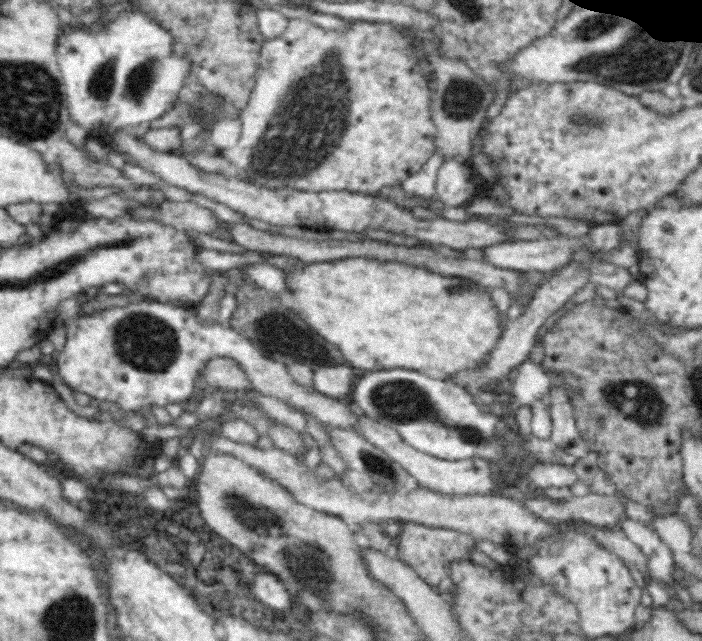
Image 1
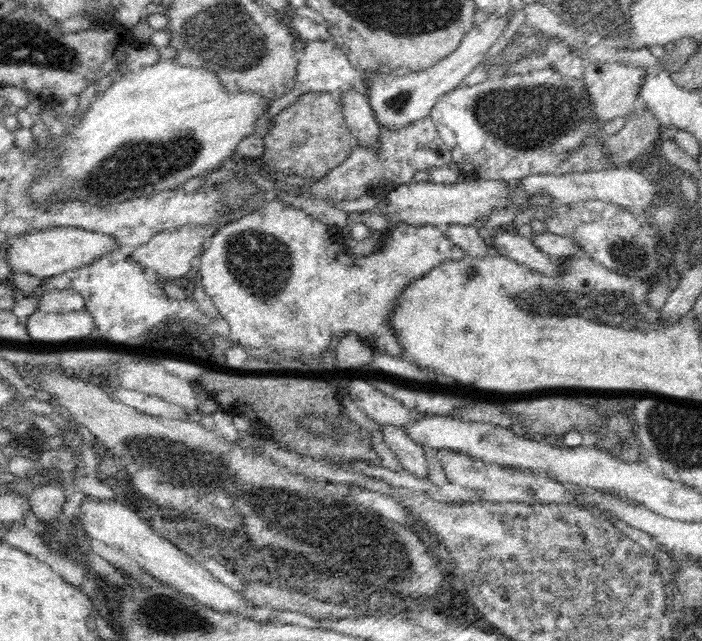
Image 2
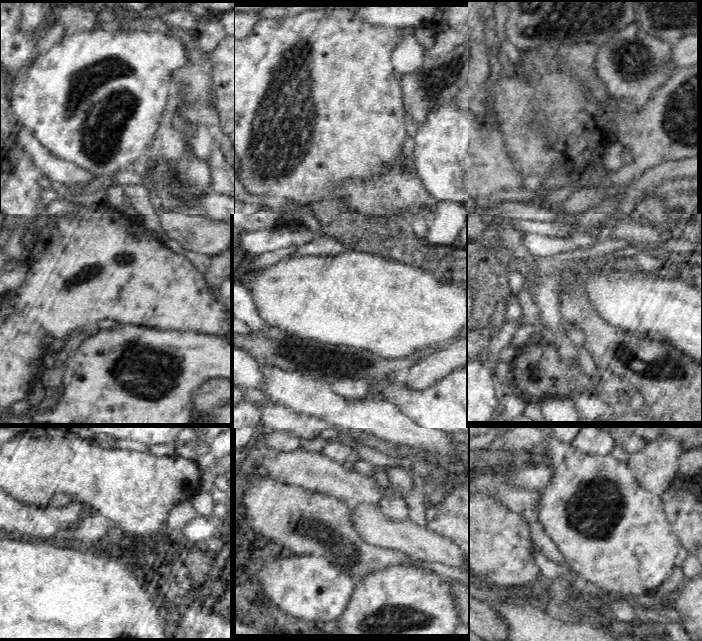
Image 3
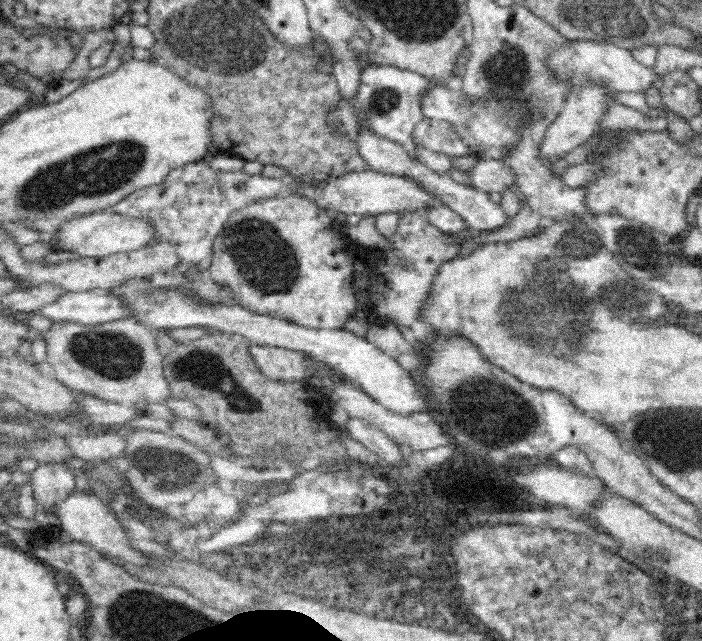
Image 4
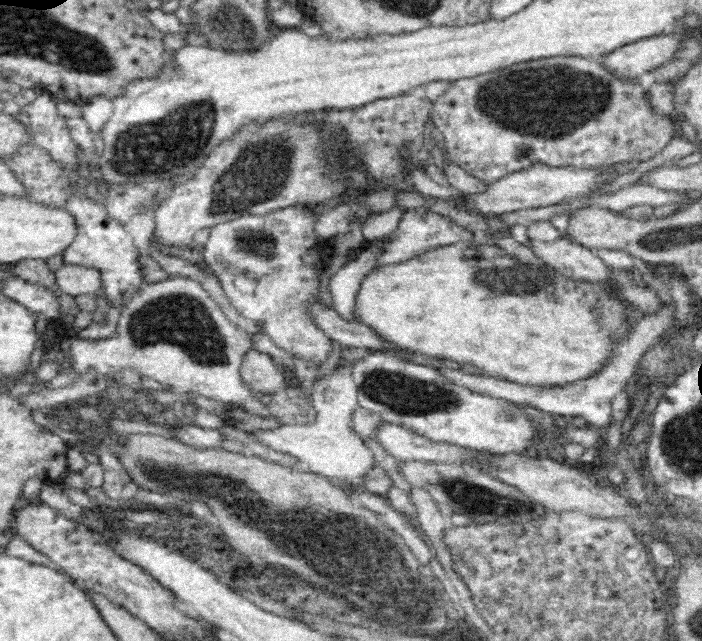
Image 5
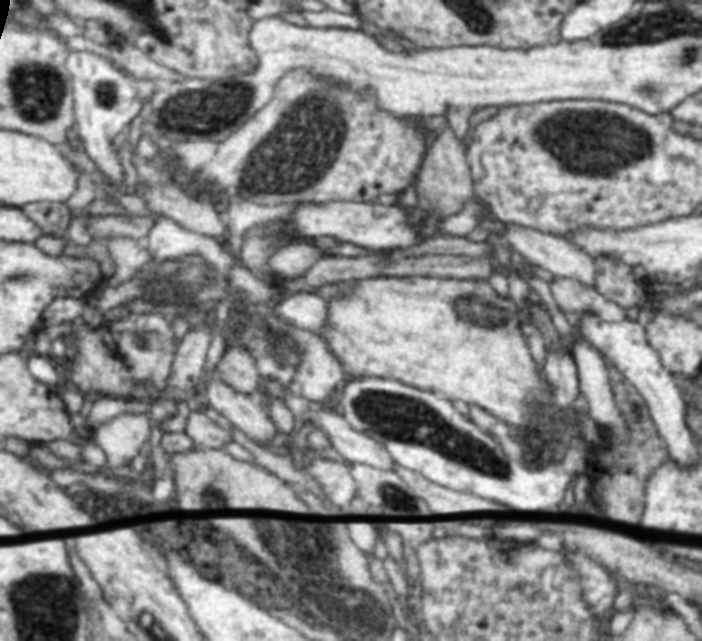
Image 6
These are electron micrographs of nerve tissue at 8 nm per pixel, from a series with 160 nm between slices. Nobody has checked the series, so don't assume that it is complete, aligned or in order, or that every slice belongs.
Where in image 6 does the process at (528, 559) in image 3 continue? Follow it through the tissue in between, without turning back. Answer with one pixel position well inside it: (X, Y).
(414, 531)

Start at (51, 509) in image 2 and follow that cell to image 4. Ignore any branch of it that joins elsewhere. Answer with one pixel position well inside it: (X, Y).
(53, 483)

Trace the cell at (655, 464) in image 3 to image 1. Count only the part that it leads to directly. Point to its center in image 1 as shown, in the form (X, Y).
(600, 511)

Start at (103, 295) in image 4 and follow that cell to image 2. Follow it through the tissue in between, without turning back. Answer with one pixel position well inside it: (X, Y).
(56, 329)

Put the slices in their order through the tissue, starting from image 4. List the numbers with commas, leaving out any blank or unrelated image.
4, 2, 5, 6, 1, 3

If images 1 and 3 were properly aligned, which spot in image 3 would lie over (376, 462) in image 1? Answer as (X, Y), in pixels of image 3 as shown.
(400, 449)

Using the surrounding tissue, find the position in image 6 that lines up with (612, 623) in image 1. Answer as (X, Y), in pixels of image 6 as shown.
(601, 614)

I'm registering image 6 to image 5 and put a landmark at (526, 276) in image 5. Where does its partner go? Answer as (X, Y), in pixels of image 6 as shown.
(531, 321)

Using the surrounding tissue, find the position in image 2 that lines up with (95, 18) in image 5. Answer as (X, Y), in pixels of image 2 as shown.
(95, 24)

